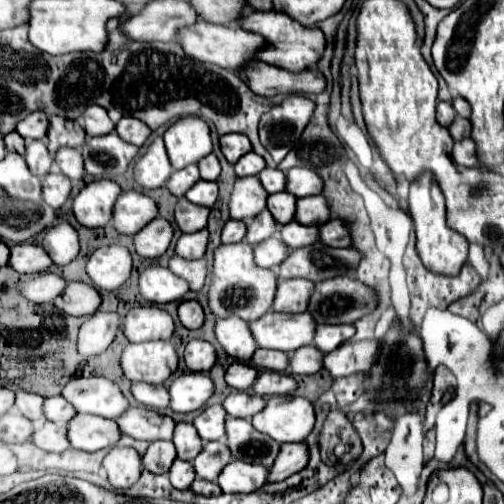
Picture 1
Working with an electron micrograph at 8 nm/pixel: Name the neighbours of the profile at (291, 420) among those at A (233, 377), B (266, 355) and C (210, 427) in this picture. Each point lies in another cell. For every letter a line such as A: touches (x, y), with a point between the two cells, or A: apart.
A: apart
B: apart
C: apart

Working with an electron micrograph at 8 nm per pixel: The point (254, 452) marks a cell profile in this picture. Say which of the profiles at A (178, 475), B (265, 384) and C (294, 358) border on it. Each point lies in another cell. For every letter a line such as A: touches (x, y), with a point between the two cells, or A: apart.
A: apart
B: apart
C: apart

